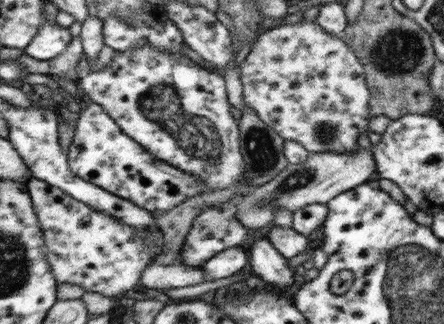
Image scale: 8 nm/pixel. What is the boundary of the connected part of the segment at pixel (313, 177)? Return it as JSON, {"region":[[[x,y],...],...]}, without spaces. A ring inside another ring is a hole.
{"region":[[[356,148],[353,152],[308,152],[303,162],[288,163],[270,181],[255,187],[244,198],[234,198],[232,204],[237,211],[236,219],[246,229],[264,232],[272,224],[272,212],[283,207],[293,212],[310,204],[324,204],[335,199],[340,193],[357,188],[368,180],[375,178],[375,160],[372,149]]]}

